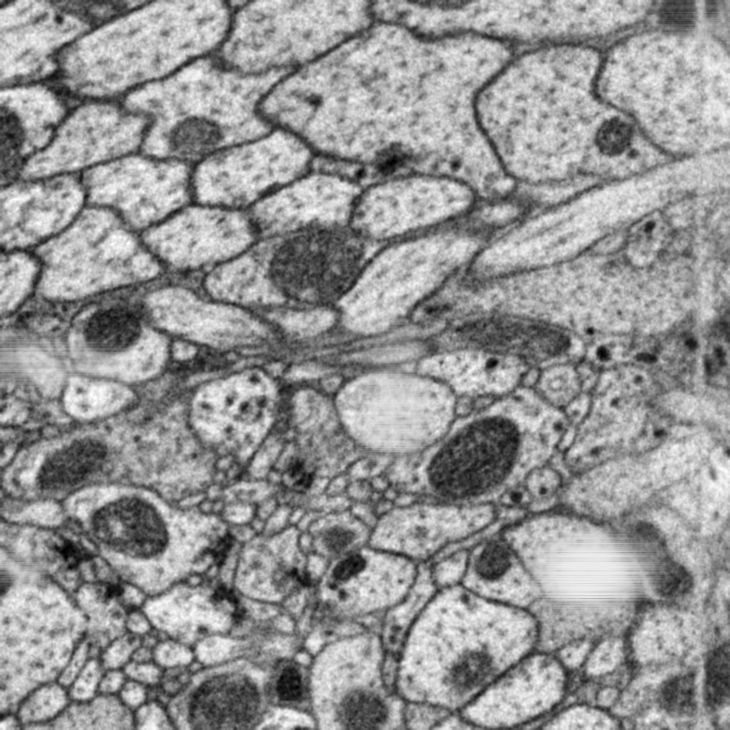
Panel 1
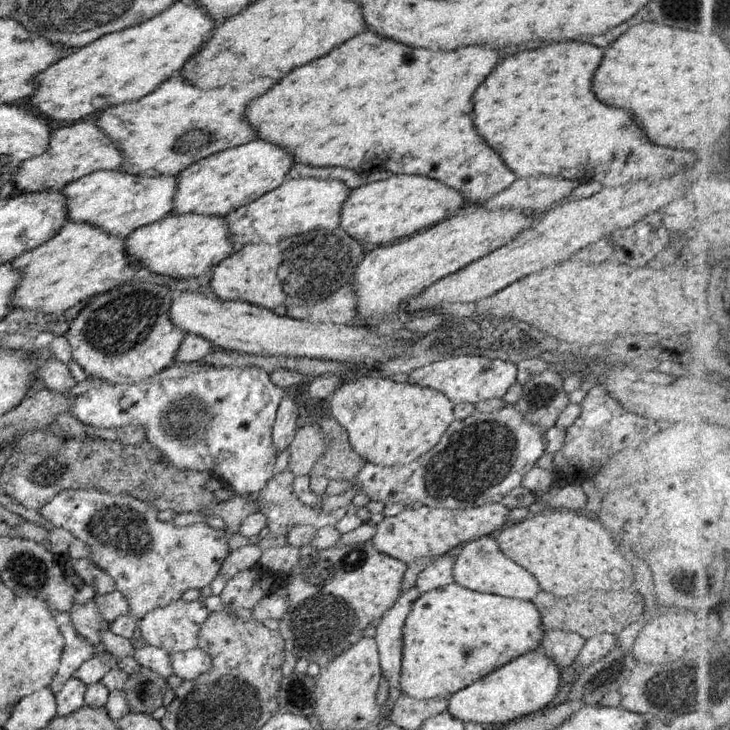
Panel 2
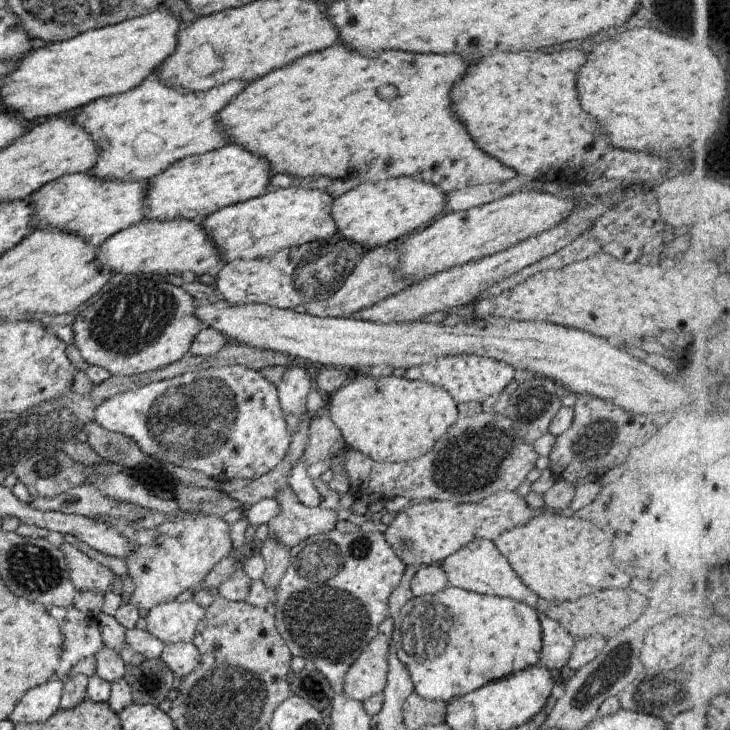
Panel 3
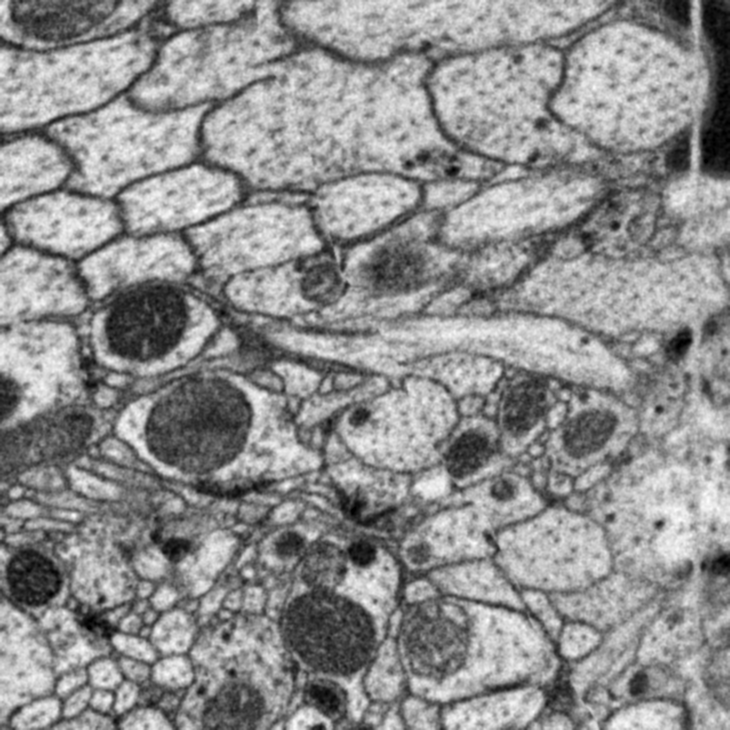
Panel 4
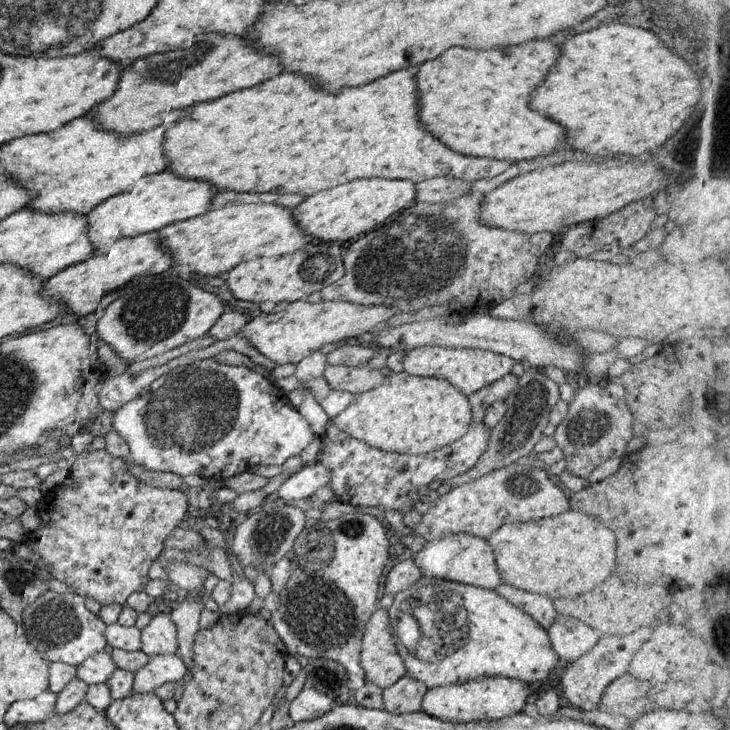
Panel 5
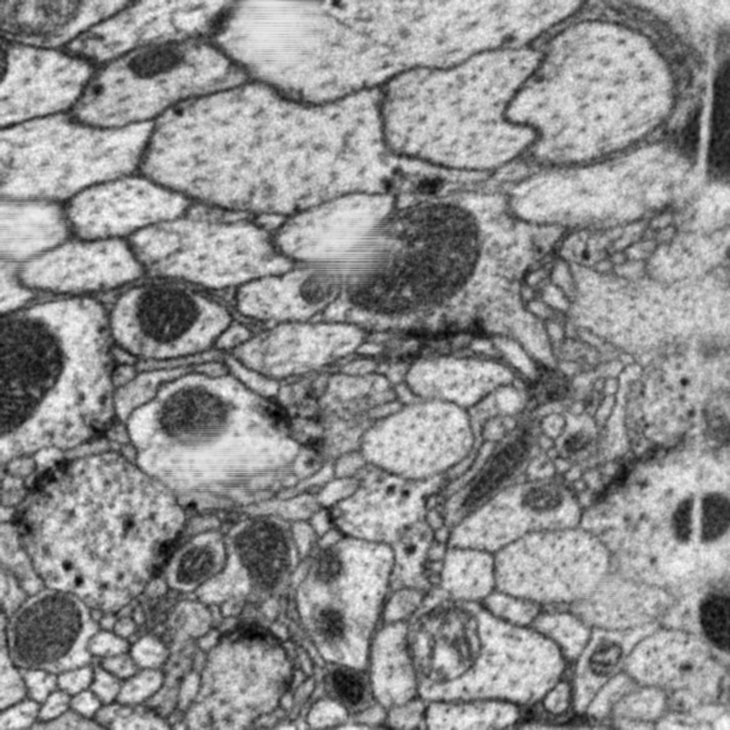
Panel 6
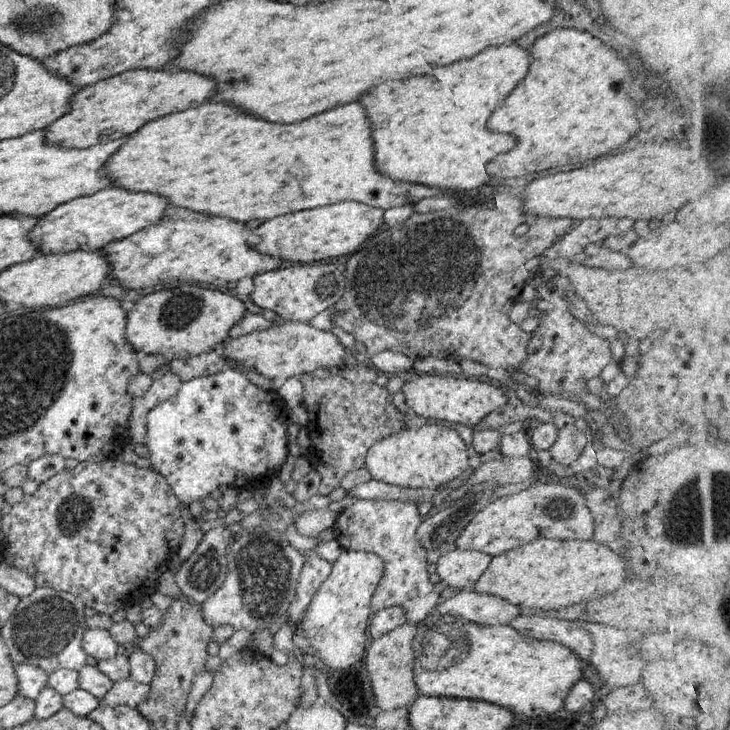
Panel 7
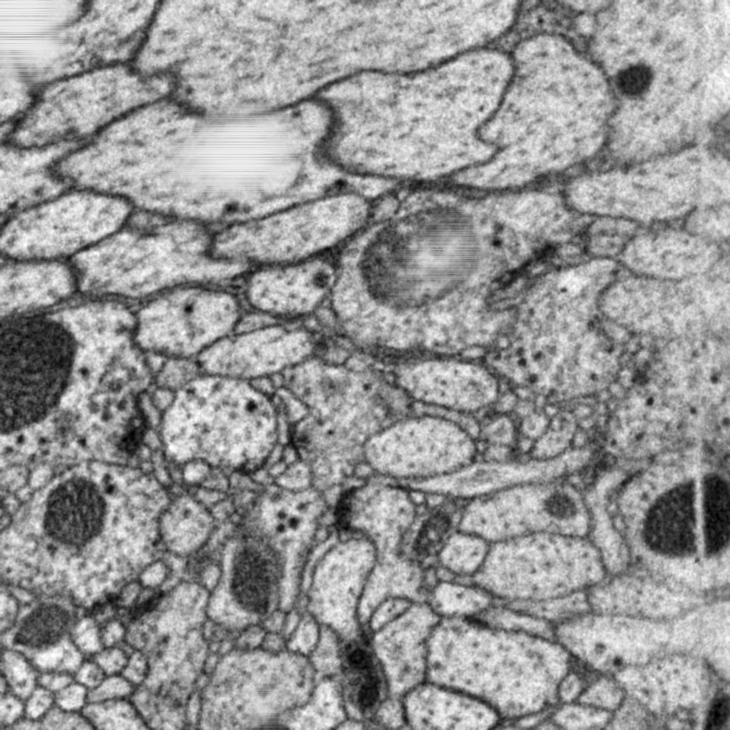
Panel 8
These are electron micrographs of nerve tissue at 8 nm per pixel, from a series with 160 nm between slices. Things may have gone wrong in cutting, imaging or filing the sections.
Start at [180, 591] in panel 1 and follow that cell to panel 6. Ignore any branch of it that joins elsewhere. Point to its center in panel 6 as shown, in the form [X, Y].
[148, 653]

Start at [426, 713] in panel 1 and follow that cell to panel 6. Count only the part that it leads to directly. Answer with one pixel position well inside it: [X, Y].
[406, 719]

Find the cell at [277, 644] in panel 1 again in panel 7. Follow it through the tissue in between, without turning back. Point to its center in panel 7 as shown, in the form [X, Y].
[127, 693]

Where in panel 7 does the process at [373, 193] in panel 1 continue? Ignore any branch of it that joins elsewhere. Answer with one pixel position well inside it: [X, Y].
[313, 236]

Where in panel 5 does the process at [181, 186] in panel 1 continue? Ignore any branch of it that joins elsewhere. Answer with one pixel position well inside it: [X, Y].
[41, 244]

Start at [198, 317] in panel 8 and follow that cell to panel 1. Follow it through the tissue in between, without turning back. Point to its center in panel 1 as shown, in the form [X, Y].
[97, 344]

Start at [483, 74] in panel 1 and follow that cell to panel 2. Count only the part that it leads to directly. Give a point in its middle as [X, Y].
[369, 105]

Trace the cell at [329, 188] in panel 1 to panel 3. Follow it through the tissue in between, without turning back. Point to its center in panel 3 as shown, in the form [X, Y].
[283, 218]

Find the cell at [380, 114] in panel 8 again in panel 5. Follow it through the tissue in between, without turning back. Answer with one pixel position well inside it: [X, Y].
[473, 101]

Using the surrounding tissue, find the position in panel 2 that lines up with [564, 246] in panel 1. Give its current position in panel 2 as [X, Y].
[562, 249]

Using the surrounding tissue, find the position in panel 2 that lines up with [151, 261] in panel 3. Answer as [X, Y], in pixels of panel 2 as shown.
[153, 260]

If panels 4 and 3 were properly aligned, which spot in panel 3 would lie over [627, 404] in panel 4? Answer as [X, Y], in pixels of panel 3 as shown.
[630, 411]

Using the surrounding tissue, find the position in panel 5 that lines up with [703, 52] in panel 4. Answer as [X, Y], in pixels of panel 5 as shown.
[719, 49]

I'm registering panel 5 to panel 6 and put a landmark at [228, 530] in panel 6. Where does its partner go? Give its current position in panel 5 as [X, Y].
[224, 521]

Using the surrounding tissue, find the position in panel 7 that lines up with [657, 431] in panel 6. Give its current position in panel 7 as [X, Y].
[658, 422]

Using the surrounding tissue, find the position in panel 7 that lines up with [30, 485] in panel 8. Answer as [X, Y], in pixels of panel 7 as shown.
[29, 487]

